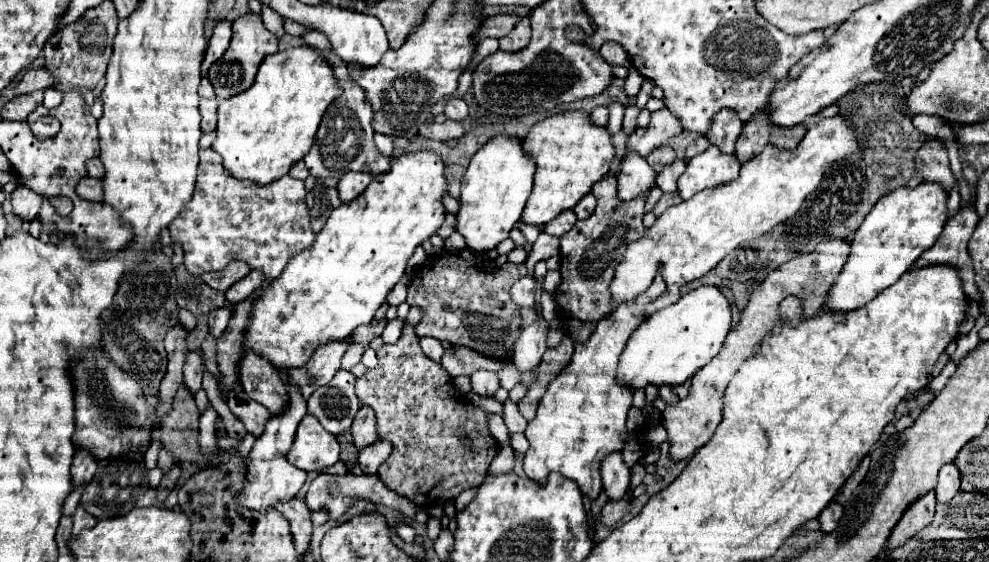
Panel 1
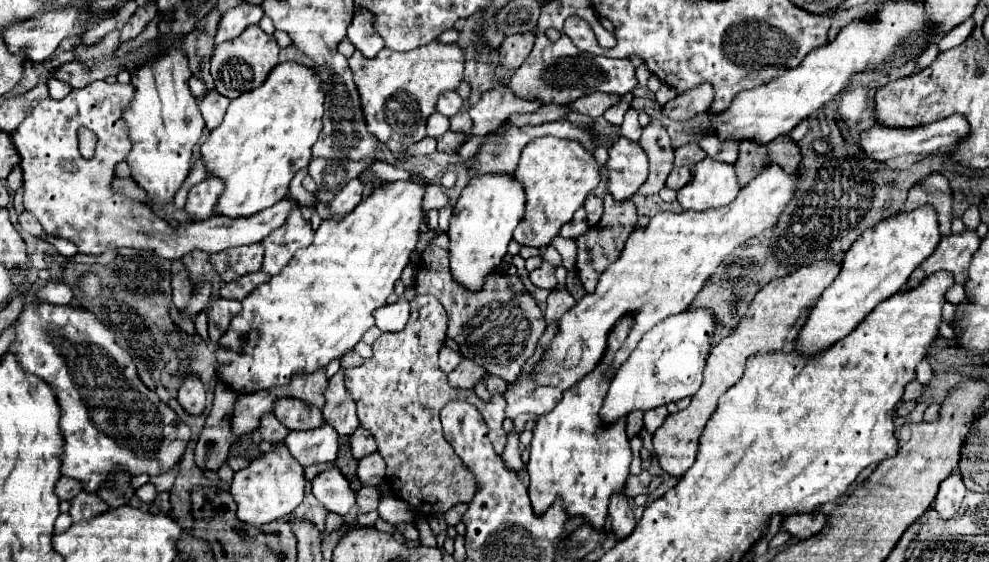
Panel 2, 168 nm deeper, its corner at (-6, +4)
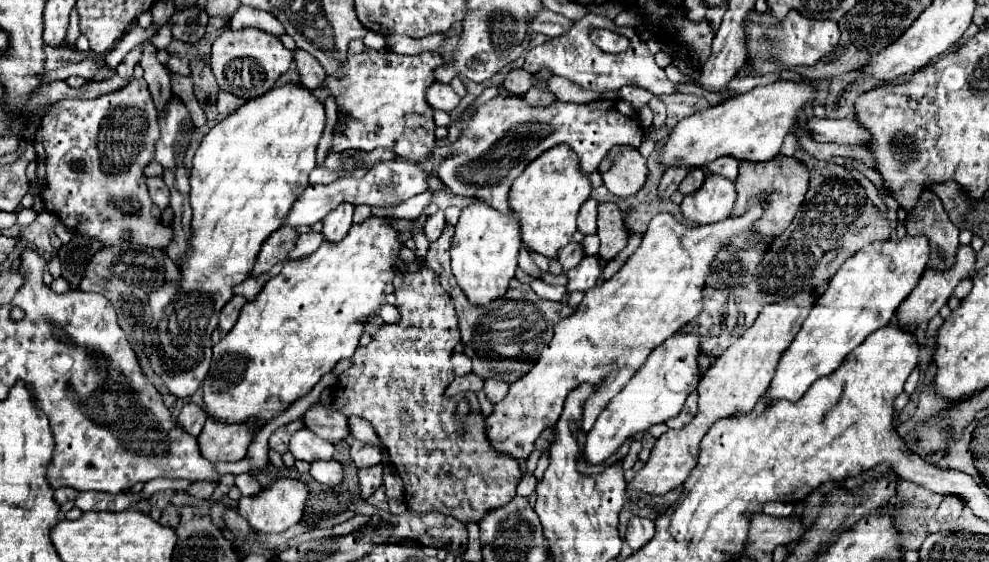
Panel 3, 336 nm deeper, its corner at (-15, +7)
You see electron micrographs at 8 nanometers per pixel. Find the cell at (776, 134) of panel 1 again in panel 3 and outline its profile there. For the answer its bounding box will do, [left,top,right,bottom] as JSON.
[731,155,809,243]

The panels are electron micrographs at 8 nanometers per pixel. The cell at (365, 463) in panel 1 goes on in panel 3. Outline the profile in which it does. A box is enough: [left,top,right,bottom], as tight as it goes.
[359,463,383,499]

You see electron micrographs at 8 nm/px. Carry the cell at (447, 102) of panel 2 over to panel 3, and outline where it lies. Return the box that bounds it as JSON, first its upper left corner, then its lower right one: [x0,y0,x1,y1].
[427,81,461,113]

